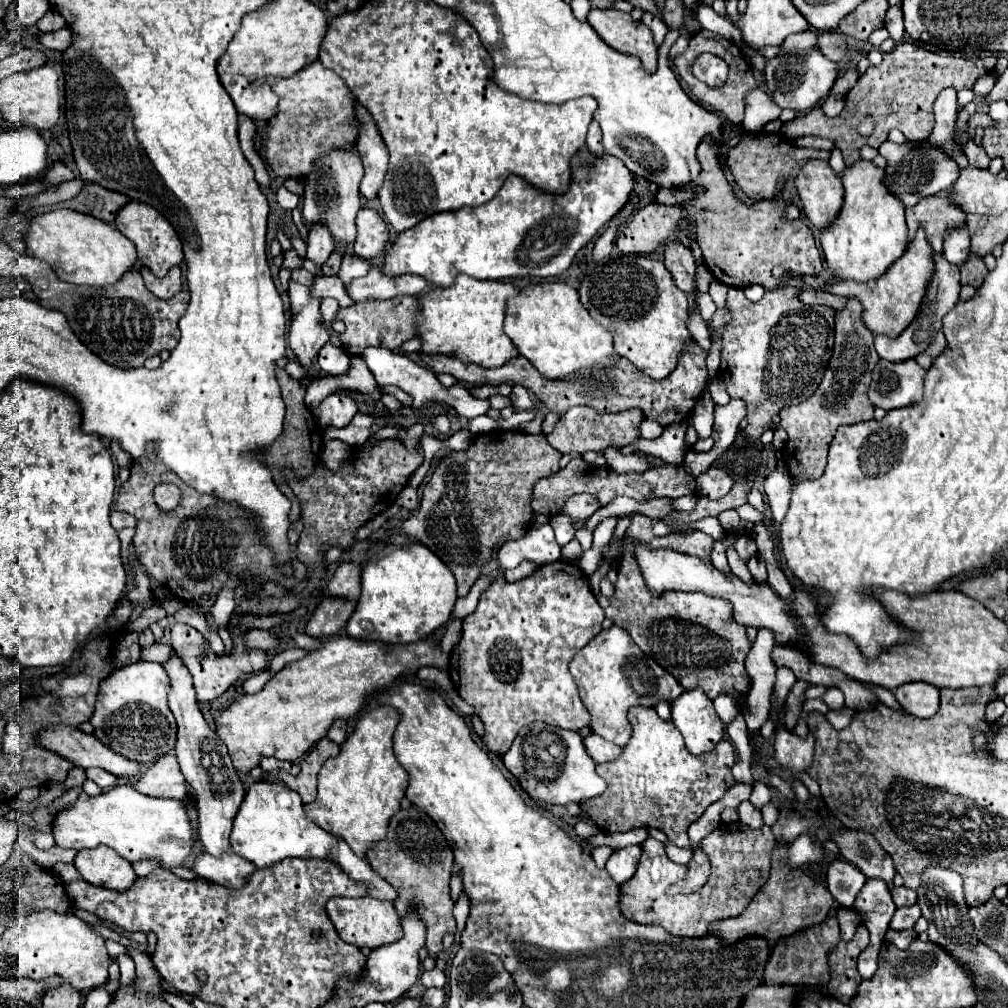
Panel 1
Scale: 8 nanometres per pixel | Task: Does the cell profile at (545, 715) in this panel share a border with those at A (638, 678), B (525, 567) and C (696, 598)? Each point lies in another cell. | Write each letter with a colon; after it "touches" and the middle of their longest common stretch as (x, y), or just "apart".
A: touches (576, 682)
B: touches (521, 577)
C: touches (601, 607)

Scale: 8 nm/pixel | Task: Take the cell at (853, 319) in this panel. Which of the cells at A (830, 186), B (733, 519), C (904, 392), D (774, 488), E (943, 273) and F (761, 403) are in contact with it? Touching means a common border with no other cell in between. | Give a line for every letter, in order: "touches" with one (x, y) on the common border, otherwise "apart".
A: apart
B: apart
C: touches (869, 384)
D: touches (790, 475)
E: touches (874, 347)
F: touches (824, 372)

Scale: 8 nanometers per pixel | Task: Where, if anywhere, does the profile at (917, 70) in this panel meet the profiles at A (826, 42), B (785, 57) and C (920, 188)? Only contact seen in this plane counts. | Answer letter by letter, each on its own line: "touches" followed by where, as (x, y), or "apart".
A: apart
B: touches (809, 110)
C: touches (915, 141)

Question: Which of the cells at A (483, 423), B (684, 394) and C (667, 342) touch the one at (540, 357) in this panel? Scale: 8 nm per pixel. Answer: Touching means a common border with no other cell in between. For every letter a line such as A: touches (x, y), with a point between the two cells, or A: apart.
A: apart
B: touches (568, 374)
C: touches (598, 322)

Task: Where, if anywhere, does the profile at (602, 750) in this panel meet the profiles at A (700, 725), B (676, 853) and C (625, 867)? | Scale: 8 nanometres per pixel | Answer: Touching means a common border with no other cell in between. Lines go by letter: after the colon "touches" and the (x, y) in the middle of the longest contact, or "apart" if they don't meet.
A: apart
B: apart
C: apart

